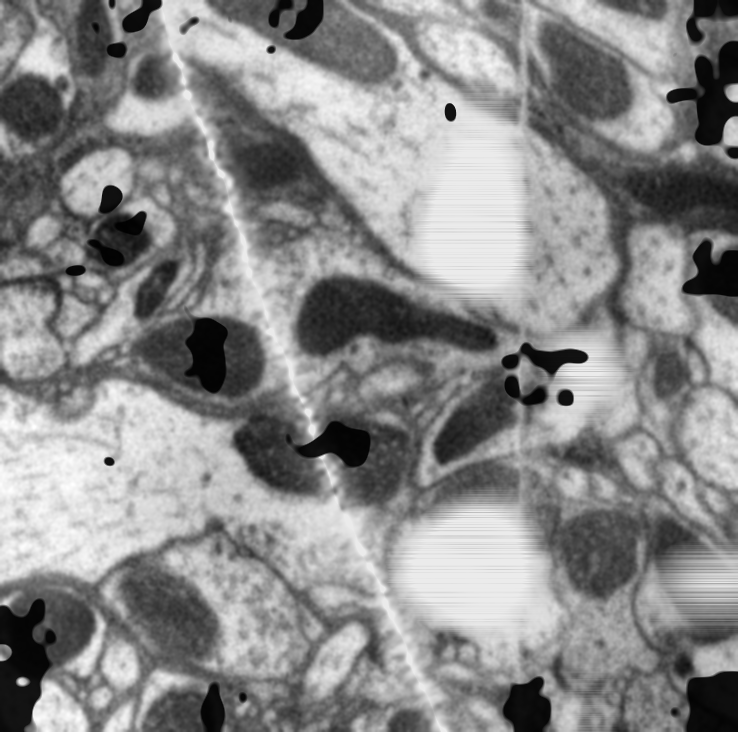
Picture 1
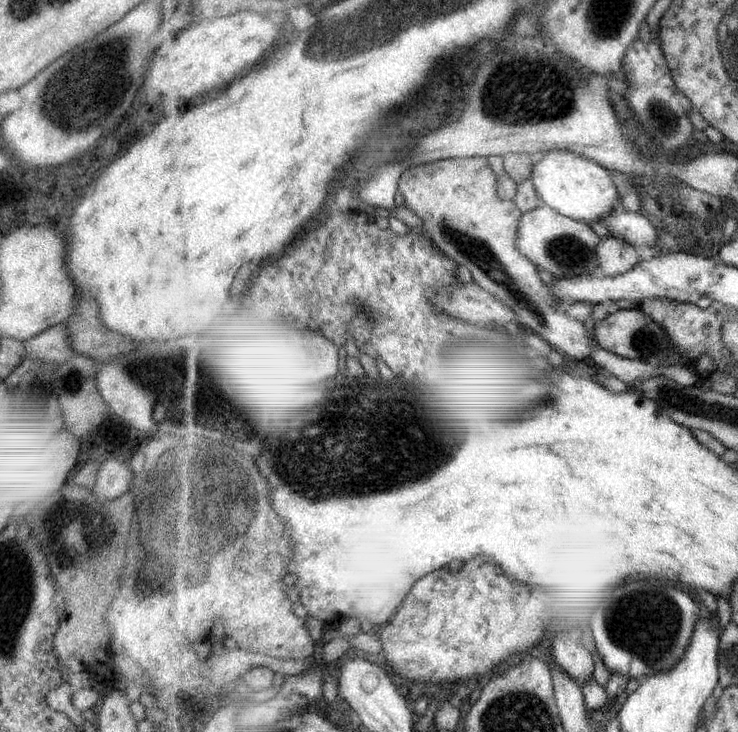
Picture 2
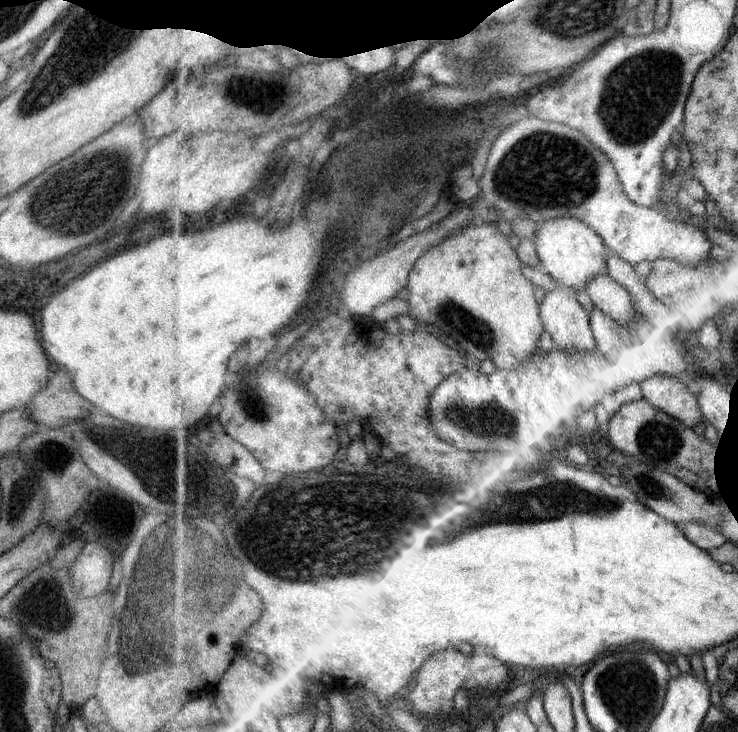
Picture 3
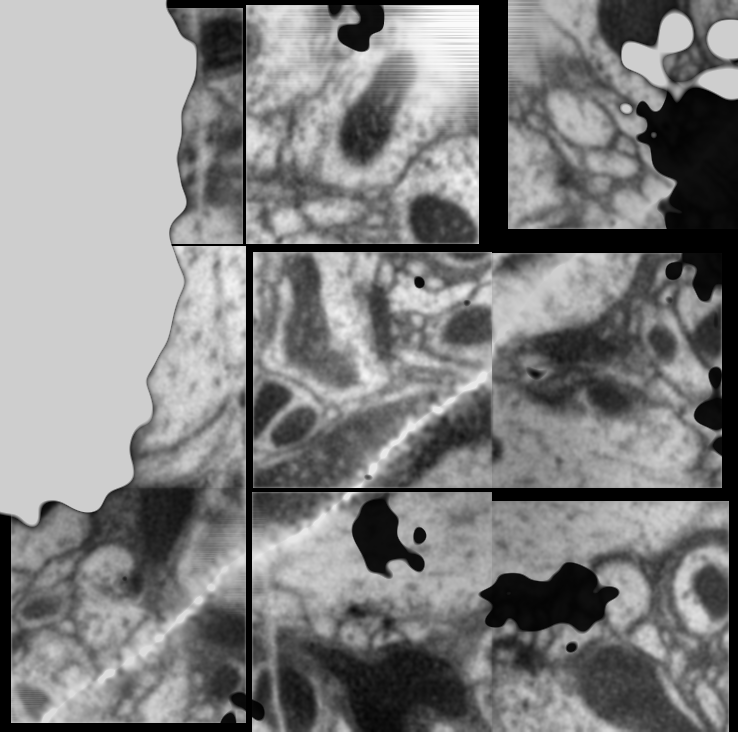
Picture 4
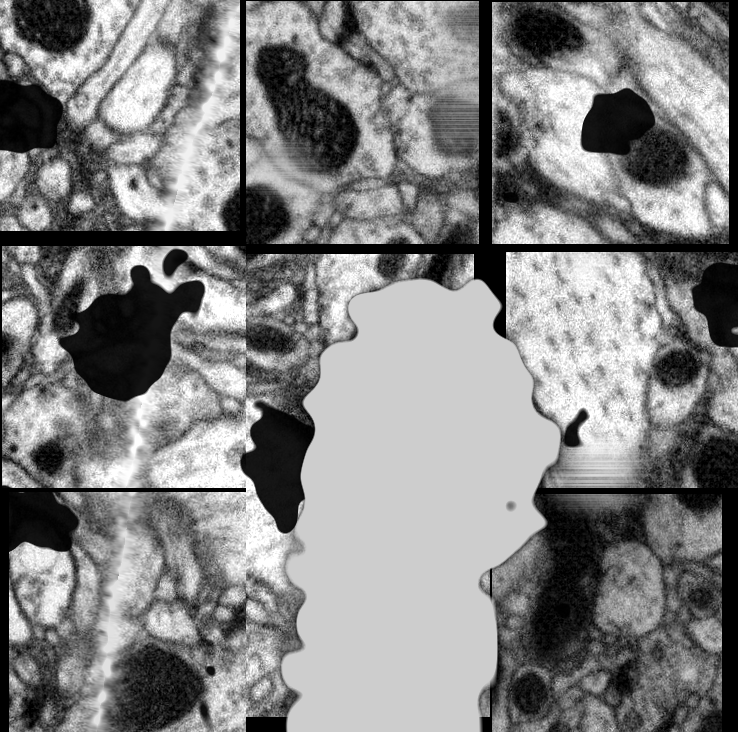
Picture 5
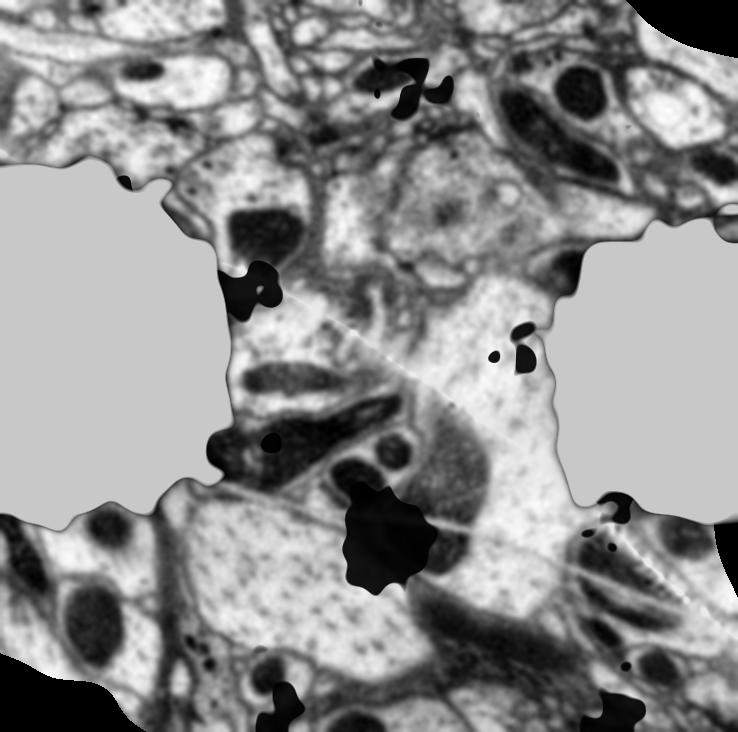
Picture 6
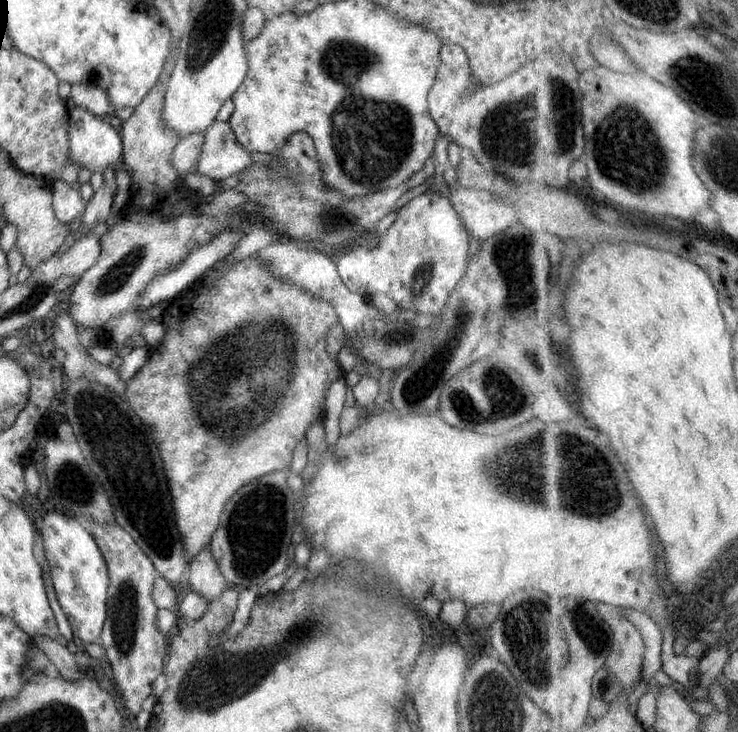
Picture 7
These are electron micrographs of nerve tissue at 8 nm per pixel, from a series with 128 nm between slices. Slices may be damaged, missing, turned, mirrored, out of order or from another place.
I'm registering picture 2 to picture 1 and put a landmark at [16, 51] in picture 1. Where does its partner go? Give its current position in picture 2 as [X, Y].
[671, 62]

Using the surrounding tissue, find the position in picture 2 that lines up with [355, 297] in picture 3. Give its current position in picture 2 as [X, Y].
[346, 195]

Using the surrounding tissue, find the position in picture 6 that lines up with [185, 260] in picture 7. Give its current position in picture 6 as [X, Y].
[338, 131]

